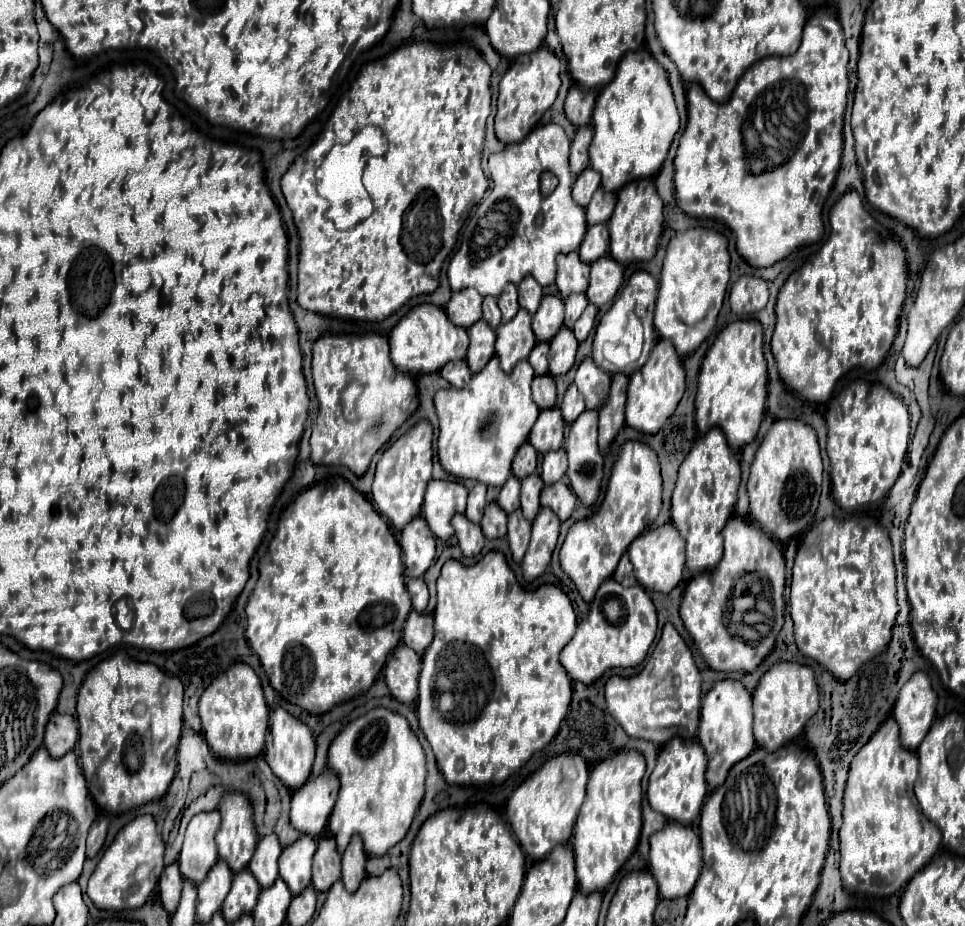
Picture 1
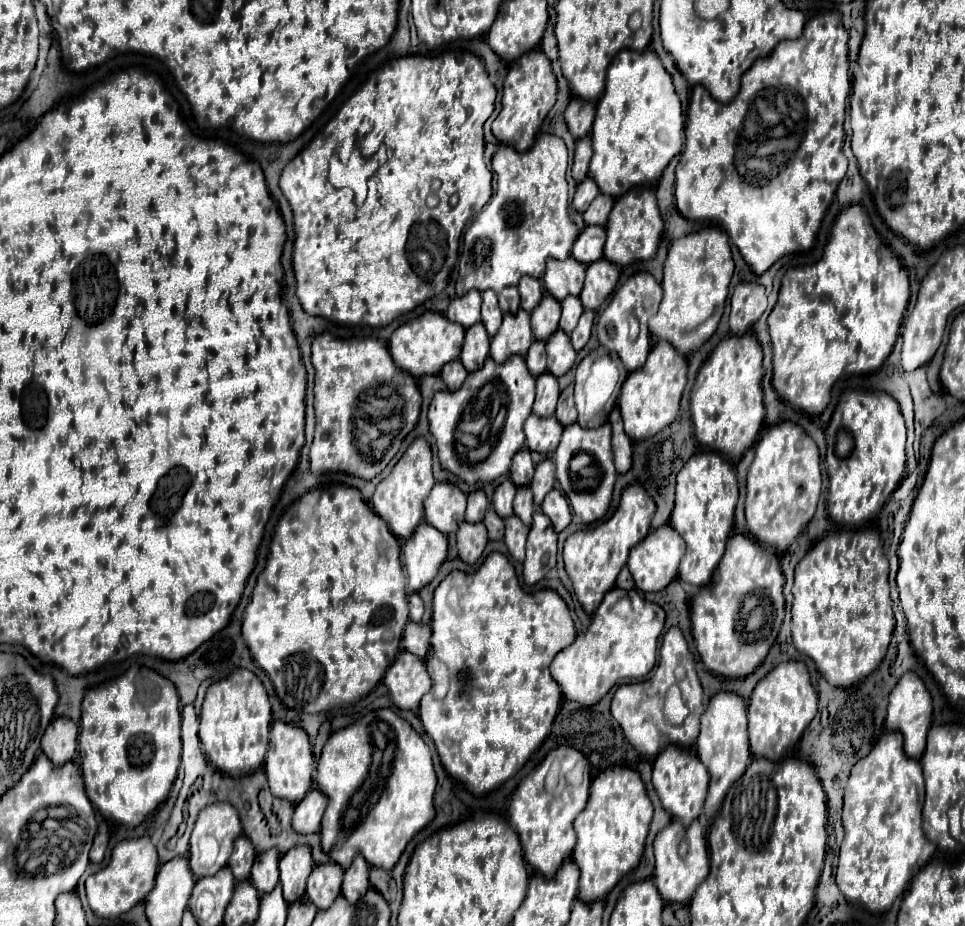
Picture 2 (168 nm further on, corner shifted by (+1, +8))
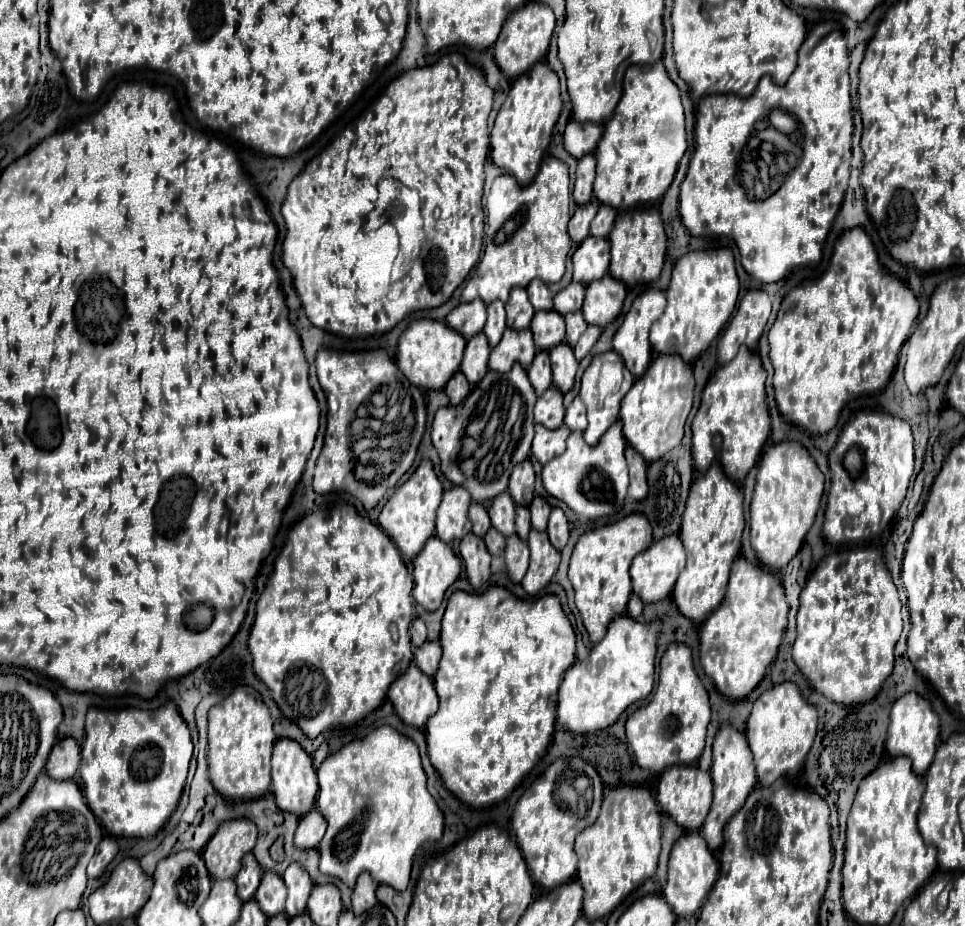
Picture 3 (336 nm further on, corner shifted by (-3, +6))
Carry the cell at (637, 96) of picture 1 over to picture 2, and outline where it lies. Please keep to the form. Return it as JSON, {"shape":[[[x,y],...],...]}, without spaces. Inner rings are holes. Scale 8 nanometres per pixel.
{"shape":[[[622,50],[608,70],[608,80],[604,94],[596,102],[596,120],[592,126],[592,160],[590,160],[590,178],[598,184],[600,192],[618,198],[628,188],[636,184],[654,184],[660,178],[660,172],[668,162],[682,150],[684,144],[684,114],[680,100],[674,92],[672,76],[662,66],[660,58],[652,50],[636,52]]]}

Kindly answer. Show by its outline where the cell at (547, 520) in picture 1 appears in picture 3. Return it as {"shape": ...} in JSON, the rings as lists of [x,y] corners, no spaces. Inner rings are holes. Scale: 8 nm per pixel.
{"shape":[[[532,530],[528,538],[528,546],[530,546],[530,568],[522,580],[522,588],[526,590],[528,596],[534,596],[544,586],[550,584],[552,576],[560,566],[560,554],[548,542],[546,532]]]}

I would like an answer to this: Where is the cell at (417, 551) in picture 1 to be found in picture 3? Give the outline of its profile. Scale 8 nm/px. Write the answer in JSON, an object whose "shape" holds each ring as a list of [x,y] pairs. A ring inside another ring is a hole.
{"shape":[[[432,536],[428,546],[416,556],[414,564],[414,600],[424,606],[428,612],[440,608],[446,590],[460,576],[462,562],[454,550]]]}

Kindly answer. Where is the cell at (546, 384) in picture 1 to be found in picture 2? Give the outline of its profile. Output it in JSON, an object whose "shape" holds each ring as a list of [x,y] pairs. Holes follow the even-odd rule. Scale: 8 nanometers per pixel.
{"shape":[[[544,372],[536,376],[536,402],[534,402],[534,414],[538,416],[552,416],[558,404],[560,388],[556,376],[550,372]]]}

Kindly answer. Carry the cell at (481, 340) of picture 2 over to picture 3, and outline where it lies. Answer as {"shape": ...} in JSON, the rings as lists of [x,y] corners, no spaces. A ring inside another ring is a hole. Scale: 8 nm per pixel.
{"shape":[[[476,334],[468,340],[466,350],[464,350],[464,360],[460,366],[460,372],[466,374],[470,384],[478,384],[484,374],[488,372],[488,356],[490,356],[490,346],[484,334]]]}

